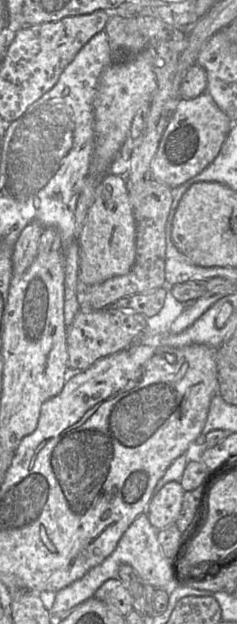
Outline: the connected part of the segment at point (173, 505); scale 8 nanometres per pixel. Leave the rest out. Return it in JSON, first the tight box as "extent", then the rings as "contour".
{"extent":[145,481,184,530],"contour":[[[171,481],[153,494],[145,514],[156,529],[161,530],[175,524],[181,511],[184,493],[180,482]]]}

